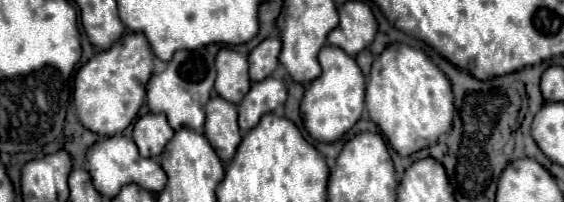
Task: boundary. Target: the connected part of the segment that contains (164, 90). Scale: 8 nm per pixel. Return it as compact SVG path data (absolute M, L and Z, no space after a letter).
M205 47L193 51L177 51L171 61L164 63L154 60L153 77L147 83L147 105L151 113L165 113L167 121L173 129L177 127L193 127L193 131L201 131L205 123L203 105L209 101L215 83L215 63L213 55Z

